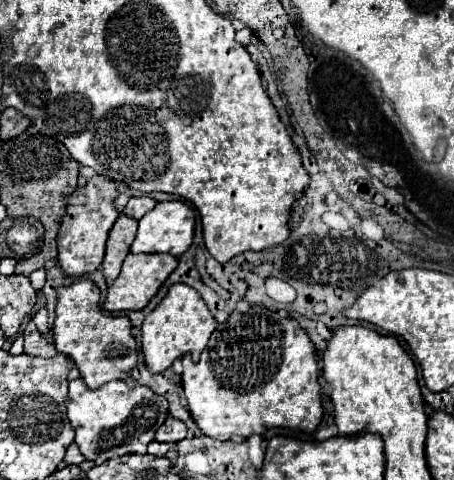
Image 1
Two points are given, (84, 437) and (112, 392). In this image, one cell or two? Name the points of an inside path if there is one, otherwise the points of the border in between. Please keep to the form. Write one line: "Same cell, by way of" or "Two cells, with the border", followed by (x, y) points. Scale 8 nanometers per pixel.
Same cell, by way of (91, 434)

